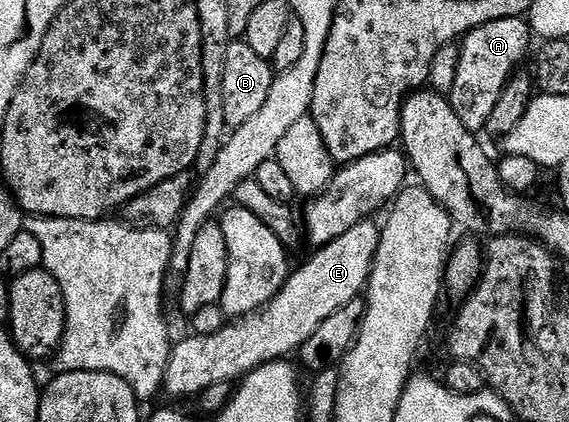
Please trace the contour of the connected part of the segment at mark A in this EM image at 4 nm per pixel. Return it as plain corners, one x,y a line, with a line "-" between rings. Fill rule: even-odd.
512,18
511,20
495,20
491,24
483,24
466,34
460,43
459,72
455,72
455,84
453,90
447,95
453,110
463,120
463,124
471,131
484,131
487,124
487,116
495,108
495,100
503,92
503,88
509,83
509,79
518,73
521,61
529,54
529,38
531,39
531,27
525,18

